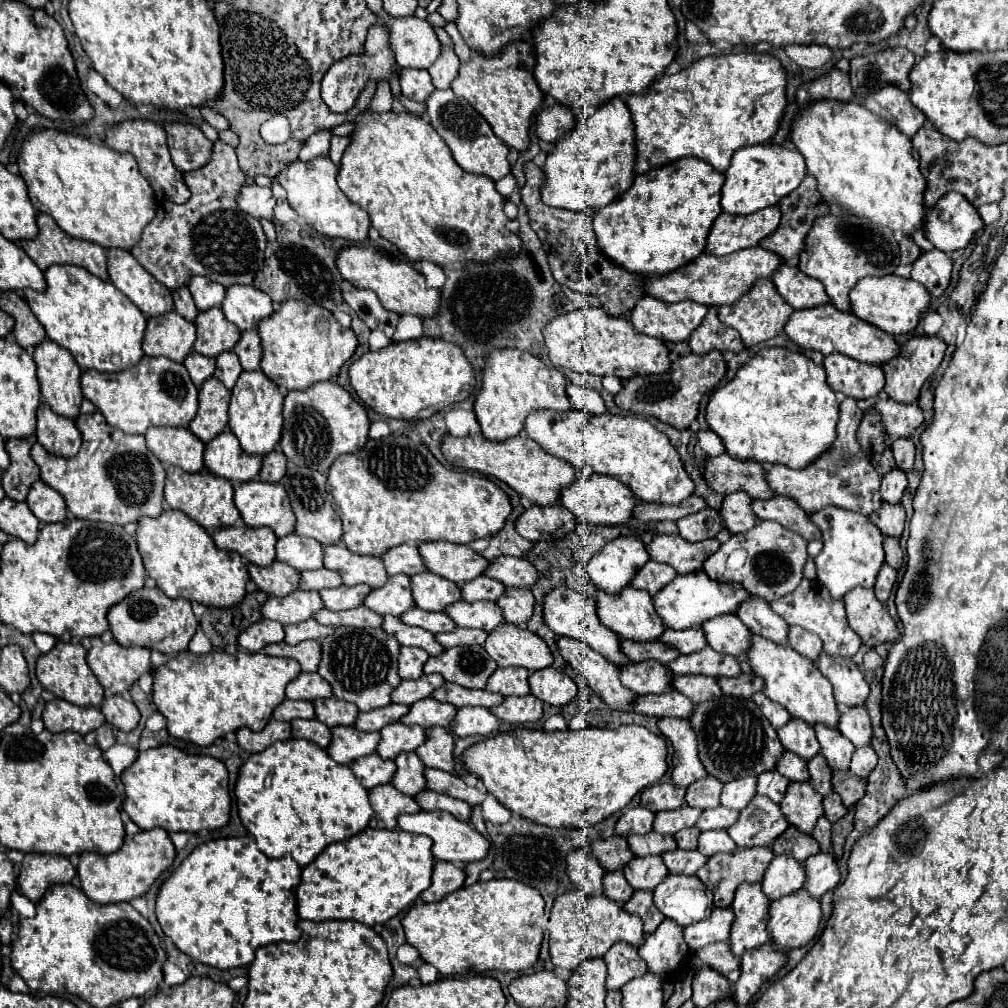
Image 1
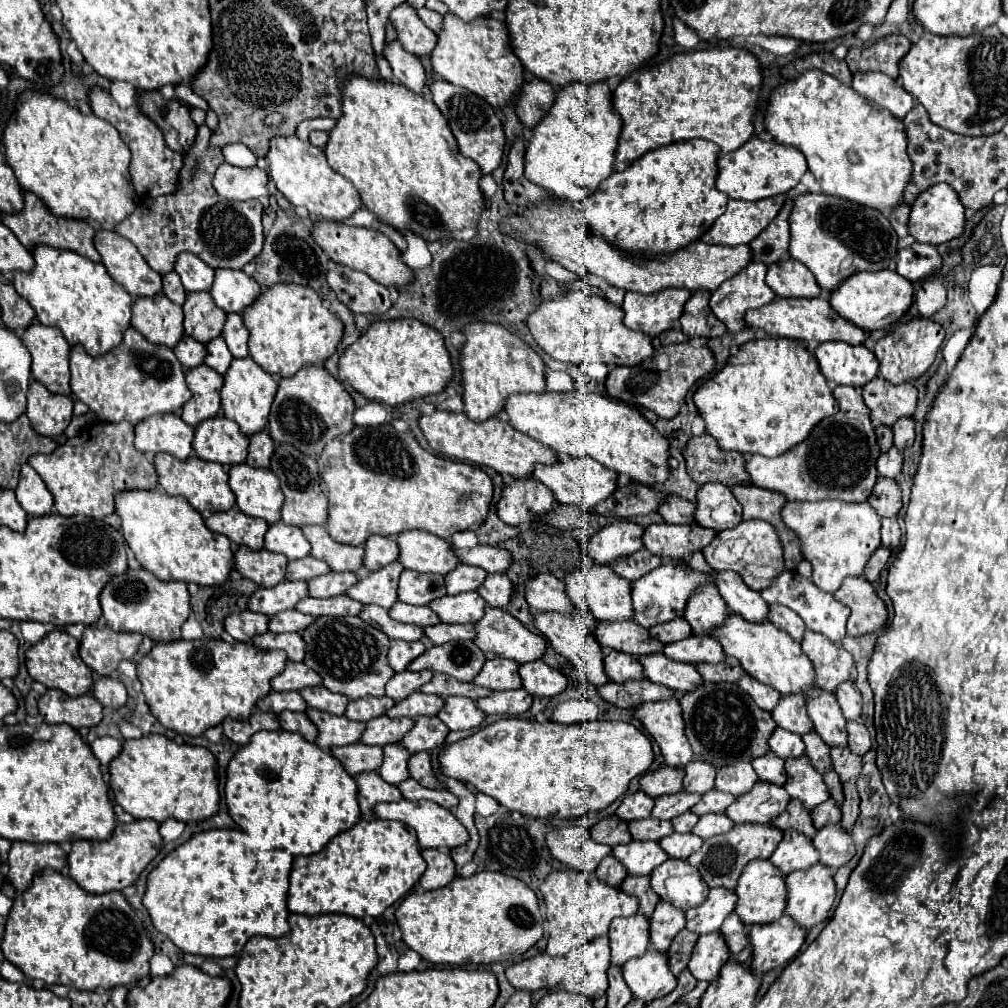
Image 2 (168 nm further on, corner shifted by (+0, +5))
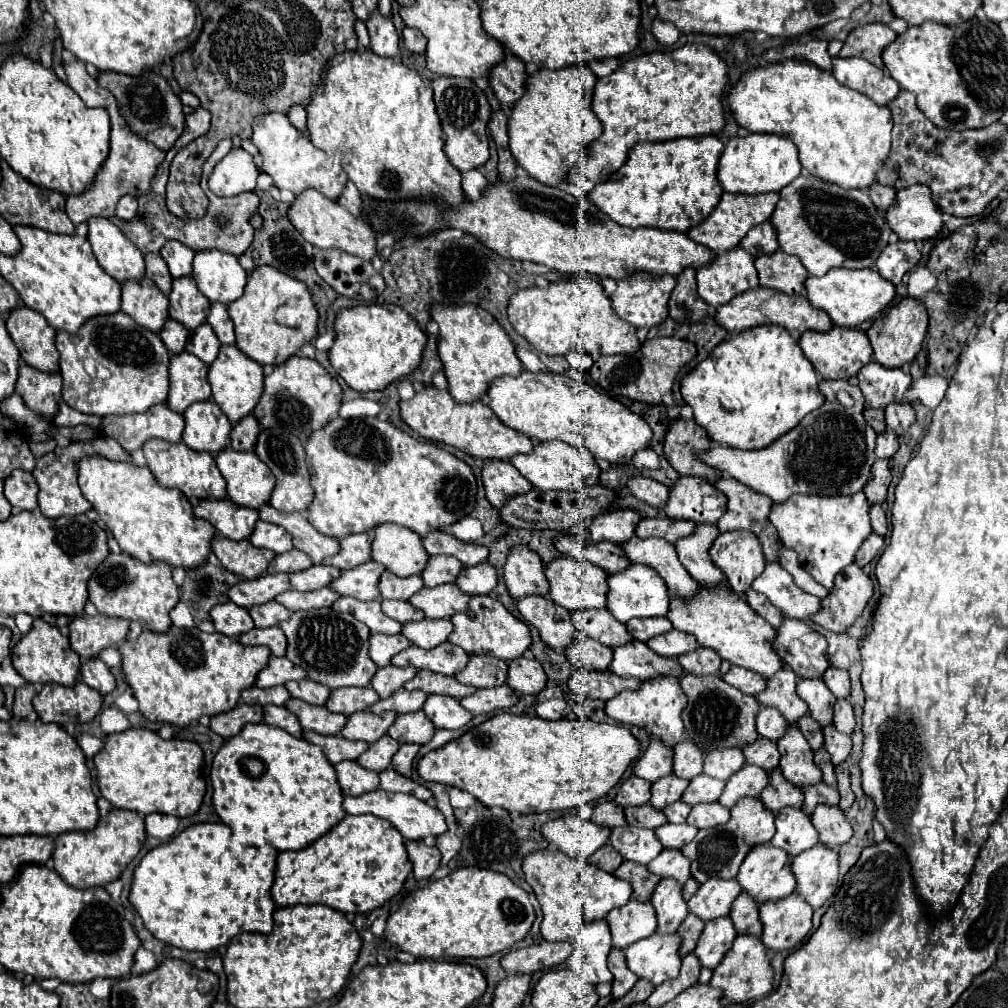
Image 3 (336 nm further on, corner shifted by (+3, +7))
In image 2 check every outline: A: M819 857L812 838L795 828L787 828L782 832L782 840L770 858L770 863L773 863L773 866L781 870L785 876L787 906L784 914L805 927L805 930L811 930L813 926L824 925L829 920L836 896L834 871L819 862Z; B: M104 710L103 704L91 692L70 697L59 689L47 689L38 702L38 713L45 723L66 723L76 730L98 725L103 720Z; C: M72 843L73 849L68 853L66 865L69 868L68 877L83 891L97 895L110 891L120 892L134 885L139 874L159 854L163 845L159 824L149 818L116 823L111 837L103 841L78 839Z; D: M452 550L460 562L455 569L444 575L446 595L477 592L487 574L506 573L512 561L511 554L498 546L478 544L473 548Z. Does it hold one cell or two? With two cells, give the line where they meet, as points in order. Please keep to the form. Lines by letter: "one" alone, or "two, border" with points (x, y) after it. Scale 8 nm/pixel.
A: two, border (818, 862), (806, 868), (792, 871), (785, 876)
B: one
C: one
D: two, border (460, 562), (479, 566), (488, 573)

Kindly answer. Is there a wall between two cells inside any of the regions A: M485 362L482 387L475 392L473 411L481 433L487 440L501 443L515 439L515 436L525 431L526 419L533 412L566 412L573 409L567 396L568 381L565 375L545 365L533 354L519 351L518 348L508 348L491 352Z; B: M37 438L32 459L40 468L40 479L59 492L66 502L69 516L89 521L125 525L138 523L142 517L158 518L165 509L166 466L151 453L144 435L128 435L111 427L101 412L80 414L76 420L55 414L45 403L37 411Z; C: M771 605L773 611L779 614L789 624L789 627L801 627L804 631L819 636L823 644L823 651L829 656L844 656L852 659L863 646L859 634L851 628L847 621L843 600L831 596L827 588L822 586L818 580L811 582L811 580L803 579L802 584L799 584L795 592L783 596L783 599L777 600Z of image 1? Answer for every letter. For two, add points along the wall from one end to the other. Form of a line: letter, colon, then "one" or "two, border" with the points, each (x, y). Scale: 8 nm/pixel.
A: one
B: two, border (74, 420), (81, 442), (78, 452), (73, 457), (55, 455), (36, 443)
C: one

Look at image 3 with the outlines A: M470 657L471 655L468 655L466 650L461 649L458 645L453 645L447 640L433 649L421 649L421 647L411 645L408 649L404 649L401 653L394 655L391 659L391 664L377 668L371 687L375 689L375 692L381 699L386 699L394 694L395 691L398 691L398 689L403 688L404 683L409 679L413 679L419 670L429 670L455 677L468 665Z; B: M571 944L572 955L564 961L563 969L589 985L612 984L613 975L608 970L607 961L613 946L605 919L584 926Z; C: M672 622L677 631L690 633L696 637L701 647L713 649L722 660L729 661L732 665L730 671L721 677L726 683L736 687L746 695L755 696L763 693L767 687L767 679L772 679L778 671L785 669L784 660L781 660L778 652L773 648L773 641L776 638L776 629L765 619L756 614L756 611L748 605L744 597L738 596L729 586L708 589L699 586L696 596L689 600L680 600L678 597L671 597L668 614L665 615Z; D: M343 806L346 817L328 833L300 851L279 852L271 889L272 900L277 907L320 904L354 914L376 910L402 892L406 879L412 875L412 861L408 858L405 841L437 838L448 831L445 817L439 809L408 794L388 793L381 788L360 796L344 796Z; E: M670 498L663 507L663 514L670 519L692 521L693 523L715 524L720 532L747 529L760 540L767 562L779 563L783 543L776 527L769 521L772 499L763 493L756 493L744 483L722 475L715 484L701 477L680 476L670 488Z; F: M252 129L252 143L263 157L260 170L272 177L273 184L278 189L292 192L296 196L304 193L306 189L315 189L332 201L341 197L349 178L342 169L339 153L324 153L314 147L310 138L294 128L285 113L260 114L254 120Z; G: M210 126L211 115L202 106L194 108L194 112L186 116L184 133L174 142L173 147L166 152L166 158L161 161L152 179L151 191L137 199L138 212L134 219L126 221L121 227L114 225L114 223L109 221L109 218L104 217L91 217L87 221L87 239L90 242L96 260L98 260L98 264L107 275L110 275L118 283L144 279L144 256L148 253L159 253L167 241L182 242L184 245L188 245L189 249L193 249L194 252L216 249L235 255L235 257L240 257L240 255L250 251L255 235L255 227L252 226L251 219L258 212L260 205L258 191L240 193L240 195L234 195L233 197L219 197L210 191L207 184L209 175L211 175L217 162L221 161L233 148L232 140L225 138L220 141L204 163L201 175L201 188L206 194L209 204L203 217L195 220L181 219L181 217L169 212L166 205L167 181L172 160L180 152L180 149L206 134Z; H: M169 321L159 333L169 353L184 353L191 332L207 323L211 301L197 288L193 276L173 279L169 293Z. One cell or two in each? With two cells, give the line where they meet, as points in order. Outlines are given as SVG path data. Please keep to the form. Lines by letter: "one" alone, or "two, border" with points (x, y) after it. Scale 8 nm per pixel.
A: two, border (391, 664), (396, 666), (410, 665), (419, 669)
B: one
C: two, border (732, 665), (743, 666), (757, 672), (766, 680)
D: two, border (346, 814), (370, 813), (386, 819), (405, 840)
E: two, border (715, 484), (727, 498), (725, 513), (717, 521), (717, 524)
F: one
G: two, border (119, 227), (119, 230), (144, 255)
H: two, border (169, 318), (180, 322), (190, 332)

